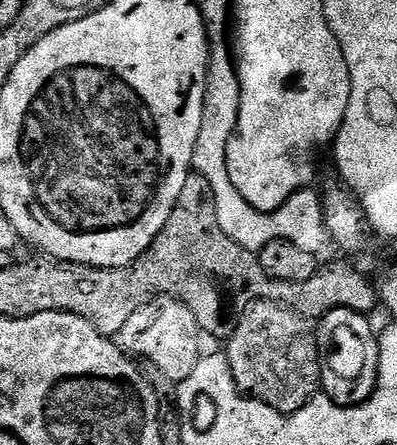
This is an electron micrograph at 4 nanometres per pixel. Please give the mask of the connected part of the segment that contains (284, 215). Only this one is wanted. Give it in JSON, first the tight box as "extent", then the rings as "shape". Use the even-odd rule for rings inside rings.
{"extent":[192,58,331,256],"shape":[[[227,58],[212,59],[206,71],[203,120],[200,122],[199,138],[193,147],[192,169],[206,178],[211,186],[220,229],[233,242],[249,251],[258,252],[269,241],[287,240],[307,253],[323,256],[323,253],[331,248],[331,237],[325,231],[323,204],[320,195],[313,192],[314,189],[301,189],[293,193],[282,206],[271,212],[266,208],[259,209],[257,205],[252,205],[244,192],[232,185],[226,168],[226,144],[236,131],[240,97],[237,72],[232,61]]]}

